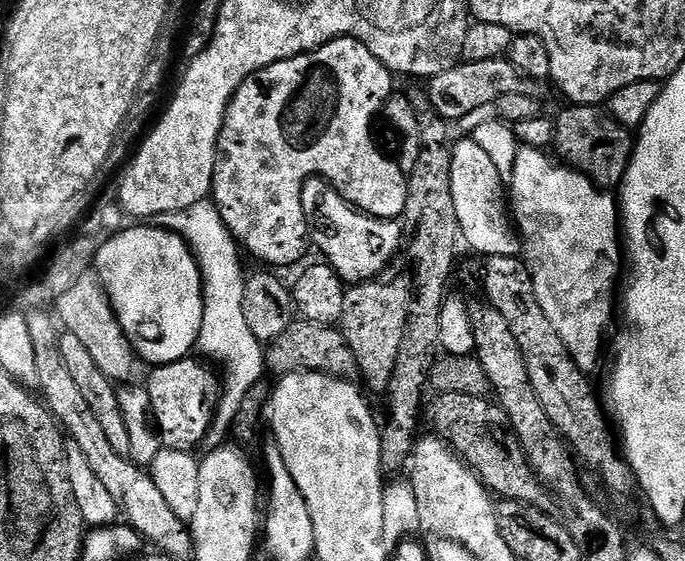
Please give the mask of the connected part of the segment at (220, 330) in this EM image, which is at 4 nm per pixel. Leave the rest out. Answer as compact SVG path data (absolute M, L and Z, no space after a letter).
M211 199L194 202L194 206L181 212L162 214L158 217L158 224L170 232L177 232L196 255L196 264L200 267L200 281L204 284L204 313L198 352L201 352L201 357L209 356L204 357L209 361L217 360L228 375L225 380L223 377L220 398L216 402L216 414L212 417L212 424L202 445L203 451L209 453L229 439L232 423L245 401L246 394L252 386L265 379L266 348L261 340L254 338L250 326L246 326L246 310L242 310L242 298L246 294L246 271L244 272L244 264L240 261L242 252L236 239L222 222L220 210L215 203Z

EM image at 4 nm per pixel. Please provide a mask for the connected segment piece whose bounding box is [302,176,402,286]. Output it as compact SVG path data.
M311 176L310 179L302 186L302 206L304 207L304 219L309 225L321 228L320 240L324 243L324 252L326 255L326 263L328 263L344 281L345 285L351 286L361 284L367 280L375 280L377 276L385 271L384 268L396 256L396 251L401 251L402 236L400 240L400 232L402 233L402 224L399 219L383 220L377 216L368 216L364 212L357 210L350 202L346 202L339 194L338 190L334 190L334 186L329 180L323 180L320 176Z

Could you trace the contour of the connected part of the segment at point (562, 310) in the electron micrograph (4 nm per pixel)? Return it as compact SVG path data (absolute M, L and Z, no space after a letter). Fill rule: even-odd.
M521 147L517 151L516 161L510 170L510 212L518 229L522 259L533 280L538 305L562 338L574 363L585 374L592 374L600 360L600 351L603 348L605 351L606 337L613 327L612 311L618 308L616 283L620 280L620 256L622 260L622 212L617 197L611 191L548 155L547 151L539 148Z

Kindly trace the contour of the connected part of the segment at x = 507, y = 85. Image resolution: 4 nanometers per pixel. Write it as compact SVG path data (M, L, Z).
M503 57L490 58L482 62L461 62L455 64L450 70L431 77L427 81L426 91L428 101L434 106L443 120L458 122L466 118L466 114L478 110L481 106L490 106L502 98L502 94L526 94L527 96L543 97L545 85L539 80L529 80L510 61Z

